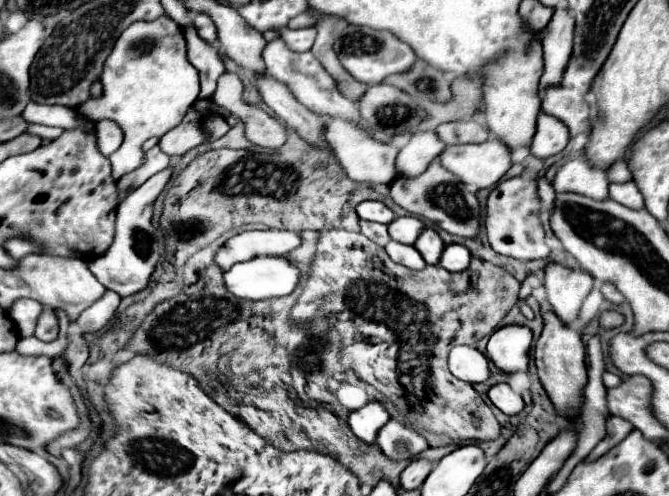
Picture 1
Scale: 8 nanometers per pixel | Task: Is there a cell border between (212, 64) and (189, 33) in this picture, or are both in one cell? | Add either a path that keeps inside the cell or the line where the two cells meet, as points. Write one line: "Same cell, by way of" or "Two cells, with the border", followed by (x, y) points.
Same cell, by way of (201, 49)

